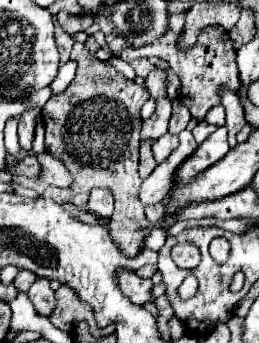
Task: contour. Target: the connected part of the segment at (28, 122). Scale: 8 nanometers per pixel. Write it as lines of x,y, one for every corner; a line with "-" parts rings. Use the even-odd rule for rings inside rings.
26,111
24,113
24,121
18,121
18,137
20,137
20,147
24,151
32,149
32,123
38,111

